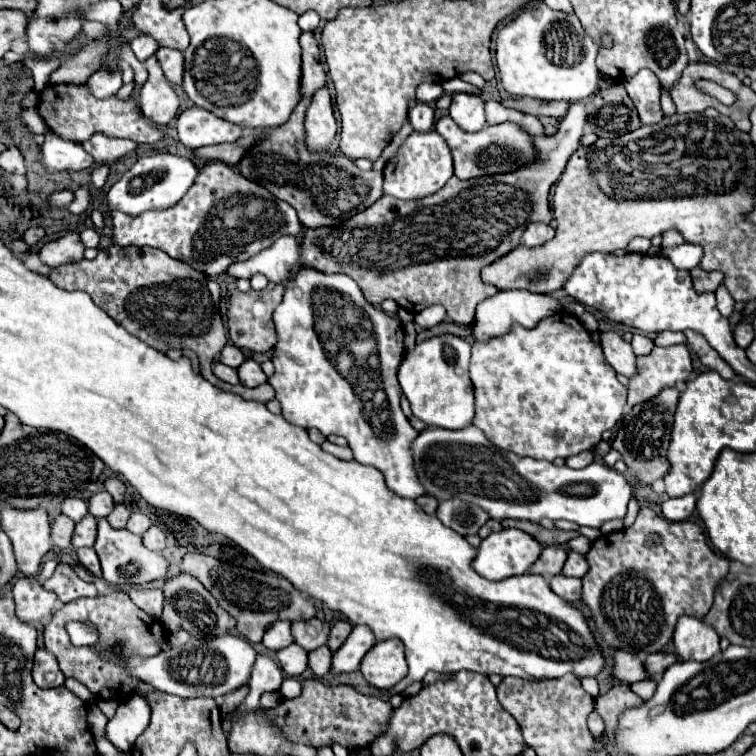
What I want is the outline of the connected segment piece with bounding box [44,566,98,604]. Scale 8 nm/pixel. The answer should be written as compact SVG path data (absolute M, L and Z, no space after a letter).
M58 566L56 572L44 582L44 588L50 588L52 592L58 594L60 602L72 602L78 598L96 598L98 590L92 582L80 580L72 568L68 566Z

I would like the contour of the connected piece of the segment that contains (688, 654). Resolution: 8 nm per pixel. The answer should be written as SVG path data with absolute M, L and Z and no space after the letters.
M680 616L674 630L674 648L682 660L706 662L720 652L720 638L714 628L692 616Z

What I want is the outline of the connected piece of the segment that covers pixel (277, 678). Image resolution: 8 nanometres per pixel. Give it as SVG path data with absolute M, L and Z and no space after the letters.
M258 656L254 670L252 670L252 678L248 682L250 692L244 698L244 702L238 706L238 712L244 714L250 710L256 710L260 694L262 692L276 692L280 688L282 680L284 680L284 674L282 674L280 666L268 656Z

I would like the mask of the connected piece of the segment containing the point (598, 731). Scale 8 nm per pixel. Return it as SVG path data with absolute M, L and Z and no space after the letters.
M592 712L592 714L588 716L588 728L590 728L590 732L594 734L594 738L600 738L600 736L602 736L602 732L604 732L604 720L600 718L598 712Z

